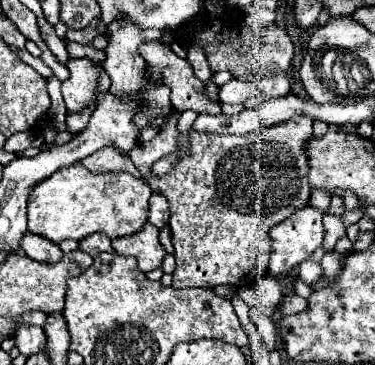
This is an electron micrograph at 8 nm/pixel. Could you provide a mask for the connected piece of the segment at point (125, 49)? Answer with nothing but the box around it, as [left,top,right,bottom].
[105,20,173,128]

